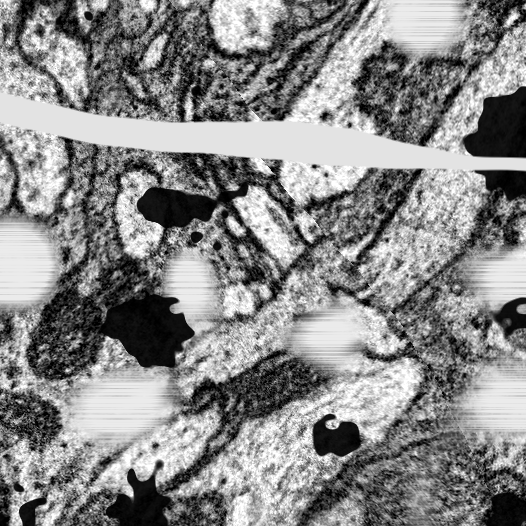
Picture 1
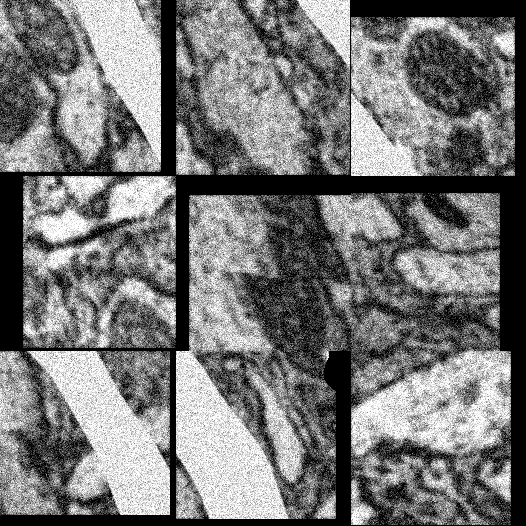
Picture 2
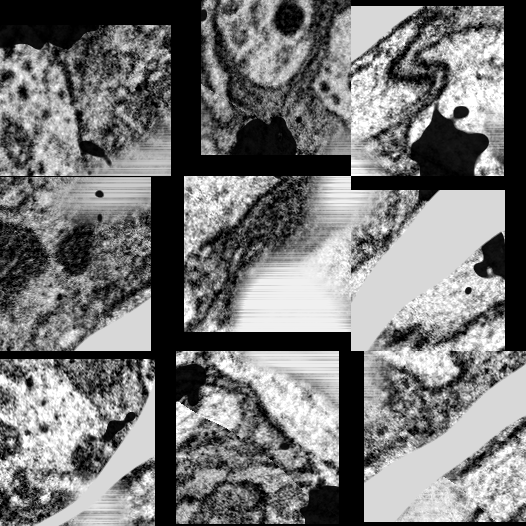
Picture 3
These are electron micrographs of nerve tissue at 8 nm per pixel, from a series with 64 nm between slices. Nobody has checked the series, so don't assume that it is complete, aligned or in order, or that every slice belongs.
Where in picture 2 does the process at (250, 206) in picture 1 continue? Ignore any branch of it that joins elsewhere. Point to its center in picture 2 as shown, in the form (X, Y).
(469, 387)

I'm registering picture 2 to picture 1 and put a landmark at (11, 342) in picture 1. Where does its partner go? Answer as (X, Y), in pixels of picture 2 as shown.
(448, 21)

